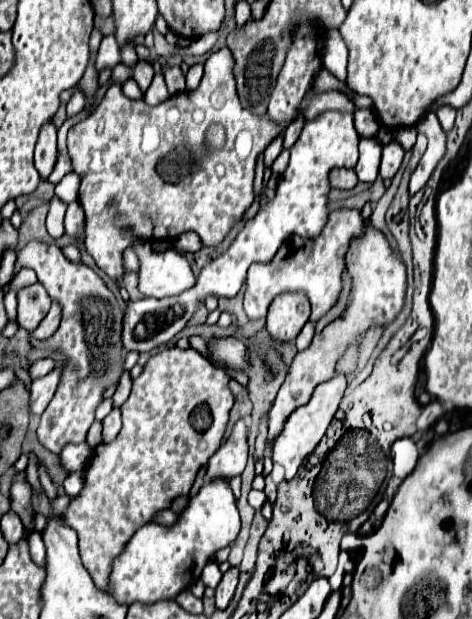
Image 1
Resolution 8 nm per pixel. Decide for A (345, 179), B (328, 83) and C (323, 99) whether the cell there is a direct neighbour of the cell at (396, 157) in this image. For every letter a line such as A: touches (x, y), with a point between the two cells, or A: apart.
A: apart
B: apart
C: apart

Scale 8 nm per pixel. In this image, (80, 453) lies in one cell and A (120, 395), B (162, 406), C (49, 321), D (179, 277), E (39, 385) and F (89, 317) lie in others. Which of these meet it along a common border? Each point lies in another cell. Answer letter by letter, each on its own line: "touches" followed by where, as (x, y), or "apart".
A: apart
B: touches (90, 458)
C: apart
D: apart
E: apart
F: touches (70, 444)

